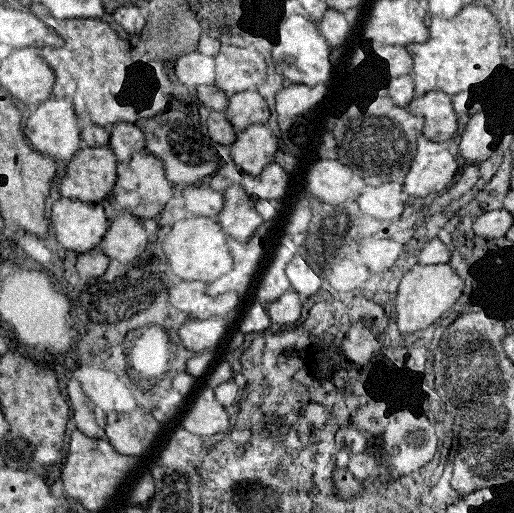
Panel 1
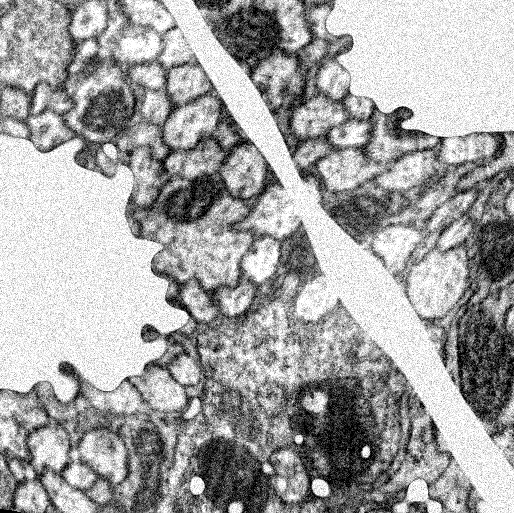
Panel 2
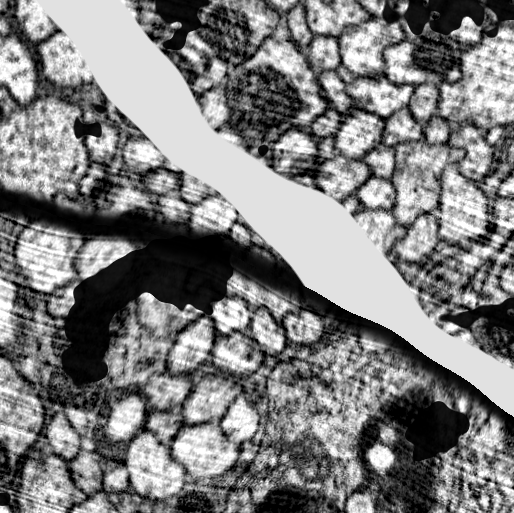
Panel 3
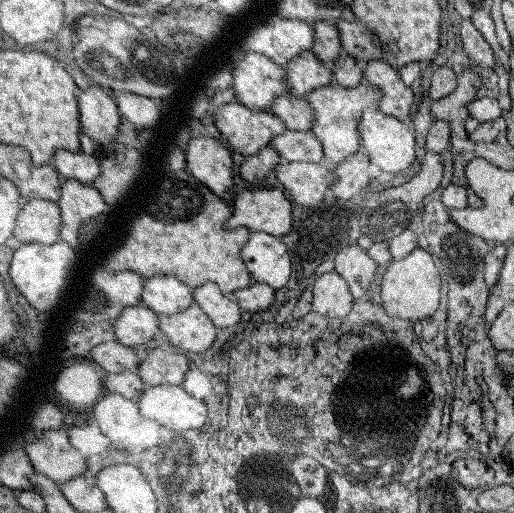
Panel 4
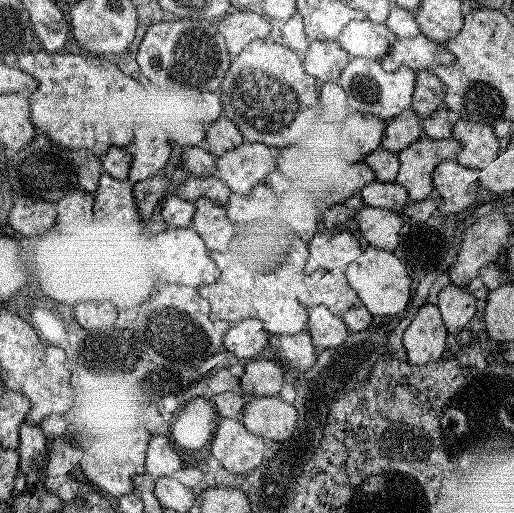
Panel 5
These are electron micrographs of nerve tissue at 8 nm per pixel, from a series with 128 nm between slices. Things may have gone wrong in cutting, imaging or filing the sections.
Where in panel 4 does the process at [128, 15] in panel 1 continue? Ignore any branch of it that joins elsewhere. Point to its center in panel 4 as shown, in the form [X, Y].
[98, 106]

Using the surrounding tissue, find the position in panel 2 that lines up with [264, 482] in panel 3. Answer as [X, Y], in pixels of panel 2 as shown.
[203, 426]

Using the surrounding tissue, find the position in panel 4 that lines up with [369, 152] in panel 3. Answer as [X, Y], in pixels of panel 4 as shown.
[285, 103]

